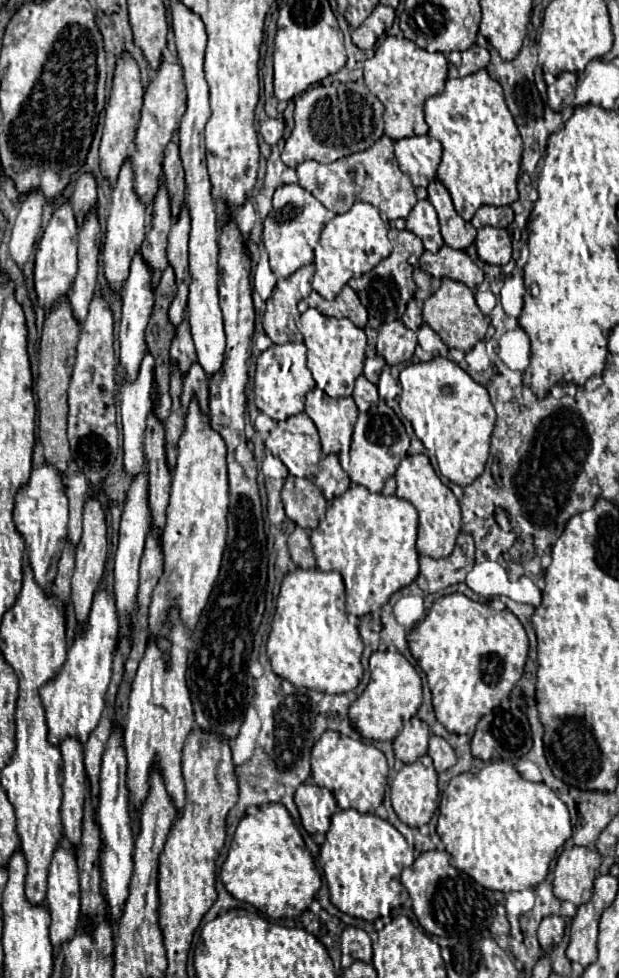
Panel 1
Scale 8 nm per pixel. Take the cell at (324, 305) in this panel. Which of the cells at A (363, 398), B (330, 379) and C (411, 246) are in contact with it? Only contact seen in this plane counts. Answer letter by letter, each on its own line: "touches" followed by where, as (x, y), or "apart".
A: apart
B: touches (333, 316)
C: touches (360, 300)

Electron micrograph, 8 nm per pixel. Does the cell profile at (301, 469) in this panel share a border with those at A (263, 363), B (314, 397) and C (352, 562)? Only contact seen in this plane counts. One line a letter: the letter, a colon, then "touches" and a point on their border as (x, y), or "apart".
A: touches (290, 416)
B: touches (317, 431)
C: apart

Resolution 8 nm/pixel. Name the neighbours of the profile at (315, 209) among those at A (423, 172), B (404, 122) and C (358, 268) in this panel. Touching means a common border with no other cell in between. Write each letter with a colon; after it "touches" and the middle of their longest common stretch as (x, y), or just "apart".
A: apart
B: apart
C: touches (319, 239)

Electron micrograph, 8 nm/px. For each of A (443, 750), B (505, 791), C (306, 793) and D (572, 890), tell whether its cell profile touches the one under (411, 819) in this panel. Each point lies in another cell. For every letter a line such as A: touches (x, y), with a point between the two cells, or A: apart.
A: touches (432, 762)
B: touches (439, 799)
C: apart
D: apart

